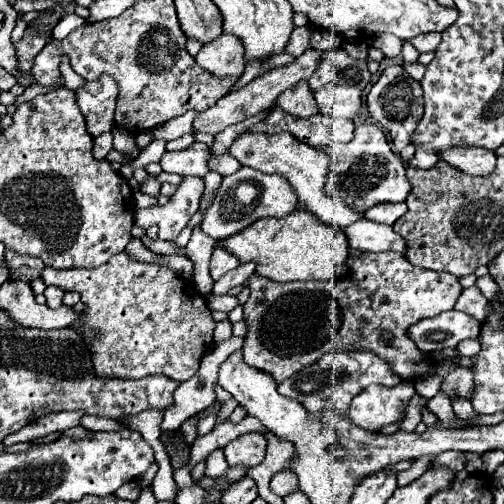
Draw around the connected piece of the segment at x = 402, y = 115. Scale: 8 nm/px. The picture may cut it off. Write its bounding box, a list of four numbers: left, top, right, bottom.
[366,66,424,150]

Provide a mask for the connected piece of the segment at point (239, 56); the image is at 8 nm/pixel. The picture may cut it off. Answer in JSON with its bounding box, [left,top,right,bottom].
[196,34,244,76]

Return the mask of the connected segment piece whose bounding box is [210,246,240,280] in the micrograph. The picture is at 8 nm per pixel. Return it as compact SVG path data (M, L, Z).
M218 246L214 248L214 254L212 254L212 260L210 260L210 276L212 280L218 280L220 276L224 276L226 272L230 272L232 268L236 268L240 262L234 254L230 252L224 252L220 250Z

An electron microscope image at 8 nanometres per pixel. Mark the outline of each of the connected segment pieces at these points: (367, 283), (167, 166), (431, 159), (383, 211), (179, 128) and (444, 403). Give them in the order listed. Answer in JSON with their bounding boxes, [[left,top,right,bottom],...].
[[244,252,462,384],[160,142,210,178],[409,150,438,168],[364,202,406,226],[152,110,198,140],[426,392,456,428]]

